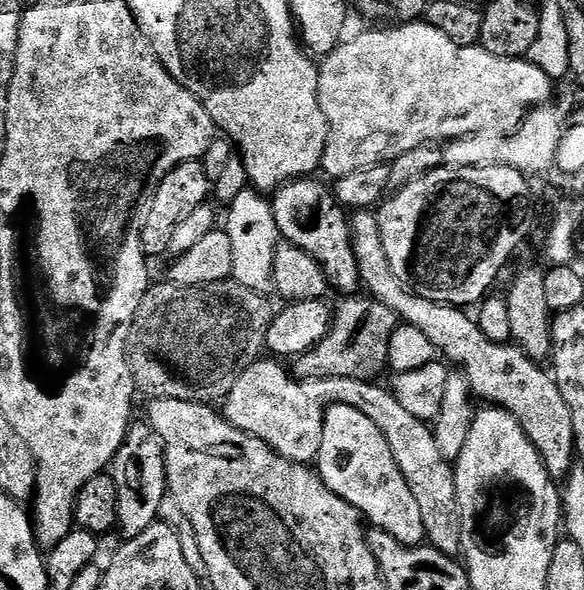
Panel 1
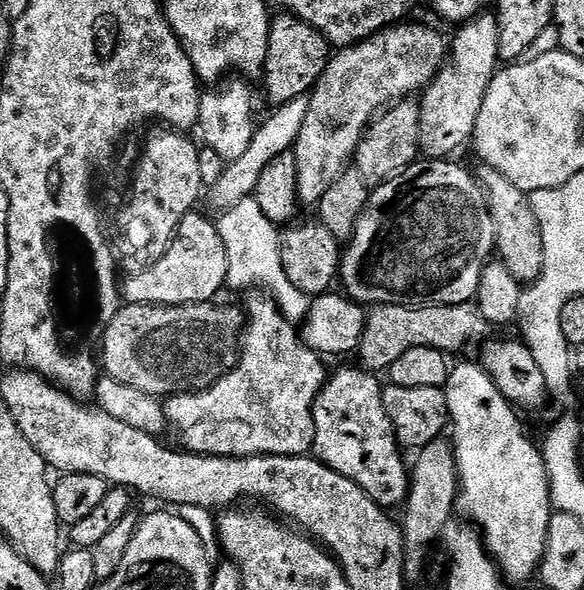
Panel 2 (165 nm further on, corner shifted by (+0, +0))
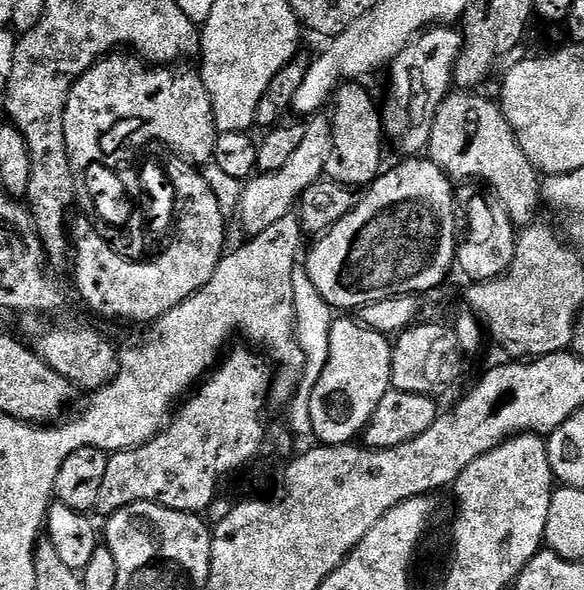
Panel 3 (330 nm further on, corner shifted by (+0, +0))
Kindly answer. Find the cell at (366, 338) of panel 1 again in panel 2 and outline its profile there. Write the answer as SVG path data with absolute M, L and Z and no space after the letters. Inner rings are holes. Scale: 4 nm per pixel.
M472 302L466 304L426 304L423 306L381 304L378 312L380 312L380 316L374 315L373 312L367 315L364 336L358 349L358 357L360 356L361 360L359 363L373 374L387 373L389 368L394 366L394 362L398 362L408 350L413 350L415 347L432 347L436 351L451 354L451 352L462 351L471 340L481 339L480 341L483 341L489 335L487 332L488 328L490 329L490 321L481 314L480 309Z

